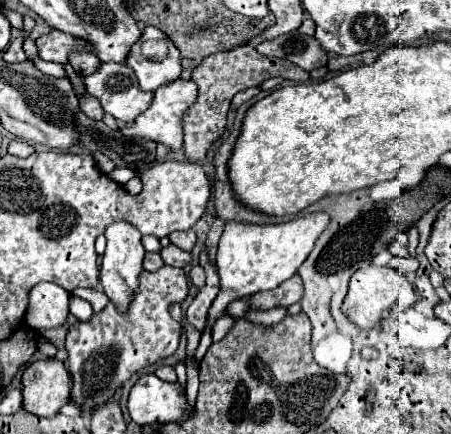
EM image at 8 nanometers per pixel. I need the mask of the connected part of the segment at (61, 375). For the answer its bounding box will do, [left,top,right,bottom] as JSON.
[22,358,70,418]

